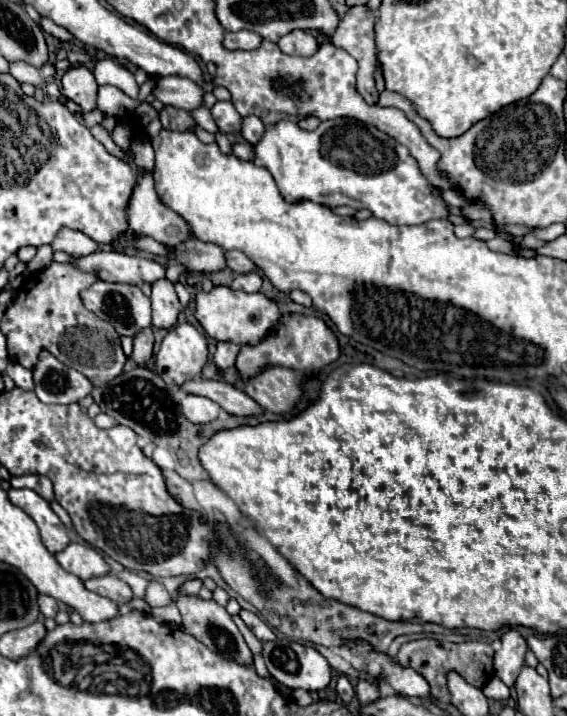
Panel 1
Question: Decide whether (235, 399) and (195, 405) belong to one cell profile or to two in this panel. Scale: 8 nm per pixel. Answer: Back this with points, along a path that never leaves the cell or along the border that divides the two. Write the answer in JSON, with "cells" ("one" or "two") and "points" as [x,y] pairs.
{"cells":"two","points":[[182,394],[188,393],[205,396],[219,404],[221,409]]}

